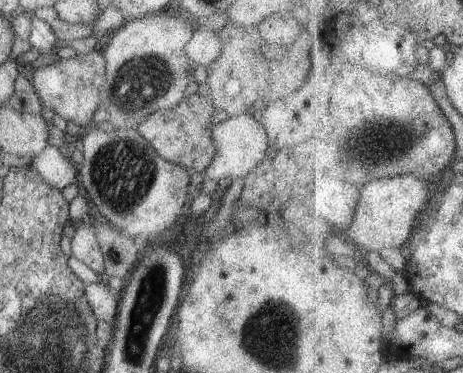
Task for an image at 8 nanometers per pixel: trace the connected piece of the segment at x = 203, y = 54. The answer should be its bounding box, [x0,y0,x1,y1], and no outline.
[183,21,220,67]

